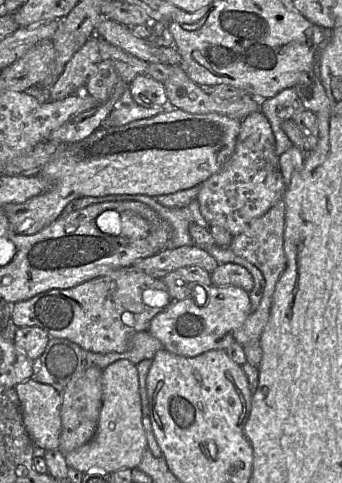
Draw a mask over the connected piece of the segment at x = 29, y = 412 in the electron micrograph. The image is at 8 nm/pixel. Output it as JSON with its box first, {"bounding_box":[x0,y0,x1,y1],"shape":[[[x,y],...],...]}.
{"bounding_box":[16,379,62,449],"shape":[[[30,379],[16,385],[23,422],[35,446],[58,449],[61,440],[62,396],[53,386]]]}

